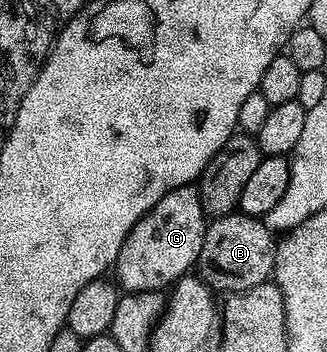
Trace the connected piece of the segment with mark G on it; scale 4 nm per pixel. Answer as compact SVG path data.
M195 184L183 185L170 191L126 235L122 251L114 266L115 280L121 290L137 293L138 291L164 291L176 284L188 269L197 264L202 251L202 239L208 229L208 221L202 207L199 188Z

